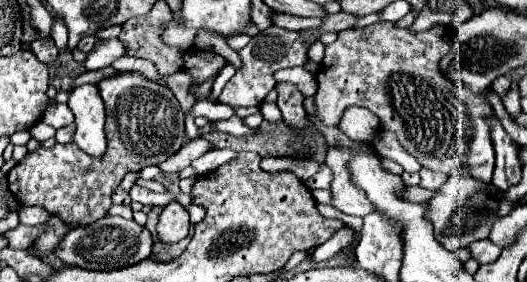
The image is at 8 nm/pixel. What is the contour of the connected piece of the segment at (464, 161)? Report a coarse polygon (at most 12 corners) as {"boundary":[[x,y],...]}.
{"boundary":[[339,32],[321,120],[379,118],[423,168],[491,182],[485,94],[449,84],[451,32]]}

